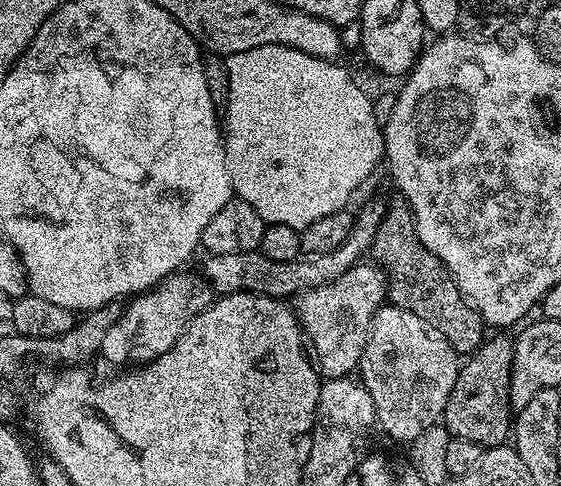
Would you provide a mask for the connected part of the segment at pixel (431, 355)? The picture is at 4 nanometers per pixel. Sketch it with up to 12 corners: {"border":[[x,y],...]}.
{"border":[[385,303],[358,376],[378,428],[410,443],[449,403],[460,354]]}

